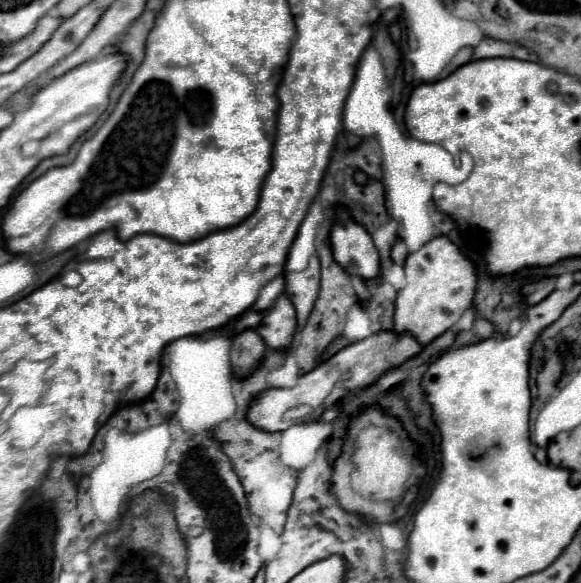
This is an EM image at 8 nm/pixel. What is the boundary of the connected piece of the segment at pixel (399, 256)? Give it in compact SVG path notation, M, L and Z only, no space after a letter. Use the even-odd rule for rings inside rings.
M398 237L394 239L392 249L390 249L390 257L392 257L394 265L404 265L404 261L408 257L408 247L406 247L406 243L402 239L398 239Z

